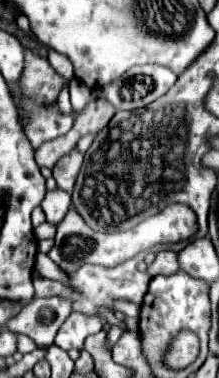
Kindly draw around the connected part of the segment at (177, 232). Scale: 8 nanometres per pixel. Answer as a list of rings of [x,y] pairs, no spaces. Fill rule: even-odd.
[[[173,203],[167,205],[163,211],[159,211],[157,215],[145,219],[143,223],[139,223],[135,229],[131,231],[123,231],[123,233],[101,233],[101,231],[93,231],[85,221],[81,221],[81,215],[71,207],[65,215],[65,219],[61,221],[61,225],[57,225],[57,235],[55,235],[55,245],[53,249],[47,253],[65,273],[71,273],[73,269],[77,269],[81,263],[109,263],[109,265],[117,265],[129,257],[135,257],[139,251],[147,251],[151,245],[157,243],[177,243],[177,241],[185,241],[189,237],[193,237],[197,233],[199,225],[197,225],[197,217],[195,213],[183,205],[183,203]]]

